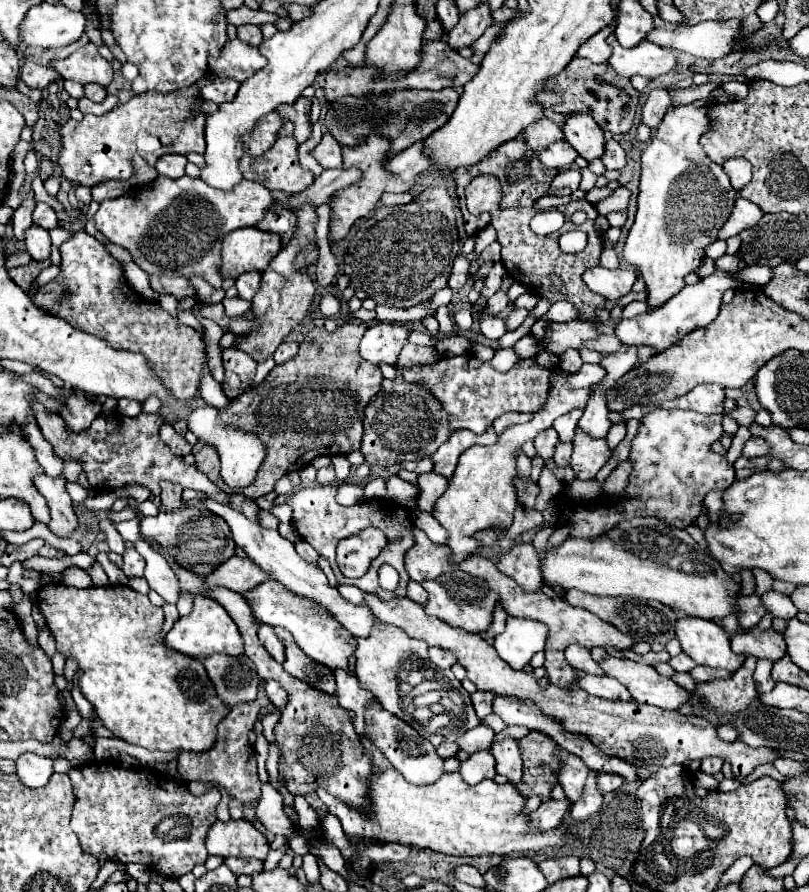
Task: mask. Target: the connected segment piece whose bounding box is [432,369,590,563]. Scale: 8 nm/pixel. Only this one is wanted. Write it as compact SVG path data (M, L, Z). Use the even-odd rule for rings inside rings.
M560 369L554 371L554 375L552 375L554 387L550 391L550 397L548 397L546 405L534 413L534 419L530 423L506 427L504 433L498 435L498 441L494 445L490 445L490 447L474 445L460 455L458 465L456 465L456 473L450 479L450 485L444 491L444 495L434 503L434 511L432 511L432 517L450 535L450 543L446 543L446 547L450 547L450 551L452 551L452 555L450 555L452 563L460 563L462 559L466 559L466 555L474 555L482 547L482 543L478 543L474 539L474 535L478 531L496 529L498 533L504 533L512 525L514 499L516 499L516 489L512 485L512 477L516 473L514 453L520 451L522 443L526 439L534 439L540 431L552 427L552 421L556 417L560 417L562 413L586 407L590 387L572 391L566 381L568 375L570 373L560 371Z

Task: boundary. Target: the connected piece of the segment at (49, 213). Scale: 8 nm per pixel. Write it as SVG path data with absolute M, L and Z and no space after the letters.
M38 203L34 209L34 223L44 229L54 229L58 225L56 211L48 203Z

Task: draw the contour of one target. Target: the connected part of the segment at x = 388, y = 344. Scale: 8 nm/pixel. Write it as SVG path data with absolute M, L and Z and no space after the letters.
M374 323L360 341L360 355L370 363L388 363L396 367L408 333L406 325Z

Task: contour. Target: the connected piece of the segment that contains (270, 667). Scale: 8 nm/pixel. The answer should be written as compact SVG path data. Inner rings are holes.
M168 553L164 557L170 561L172 569L176 571L176 575L180 579L182 593L190 591L194 597L204 593L202 597L210 597L210 599L218 601L228 611L228 615L232 615L232 621L238 625L238 631L244 639L244 655L250 657L250 661L256 665L258 675L262 679L278 681L280 687L288 693L288 705L282 711L280 723L274 727L274 737L276 737L276 743L282 753L280 783L286 785L292 795L302 795L308 801L308 805L316 811L318 819L328 815L326 807L322 807L322 801L316 795L318 787L326 787L326 791L330 791L330 795L334 795L336 799L342 799L344 803L350 803L350 807L362 811L362 807L366 805L366 779L370 779L370 775L372 775L372 759L370 759L368 751L362 747L360 737L354 731L352 719L350 719L348 711L340 707L336 695L322 693L322 691L306 685L304 681L294 679L292 675L284 673L280 663L270 659L268 651L258 641L258 635L256 635L258 625L252 623L250 607L242 595L238 595L230 589L224 589L224 587L216 587L214 591L202 591L202 577L178 567Z

